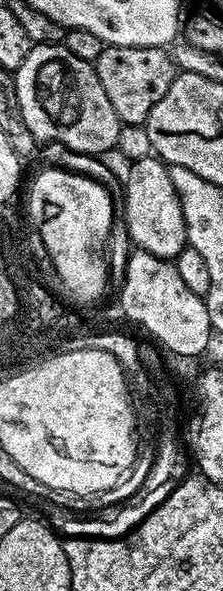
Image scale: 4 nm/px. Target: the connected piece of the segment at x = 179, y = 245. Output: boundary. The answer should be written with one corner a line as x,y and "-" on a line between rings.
150,155
132,162
129,168
129,182
123,185
125,197
125,225
129,228
129,237
142,253
155,257
176,259
186,248
185,220
181,210
181,200
171,183
169,166
156,156

